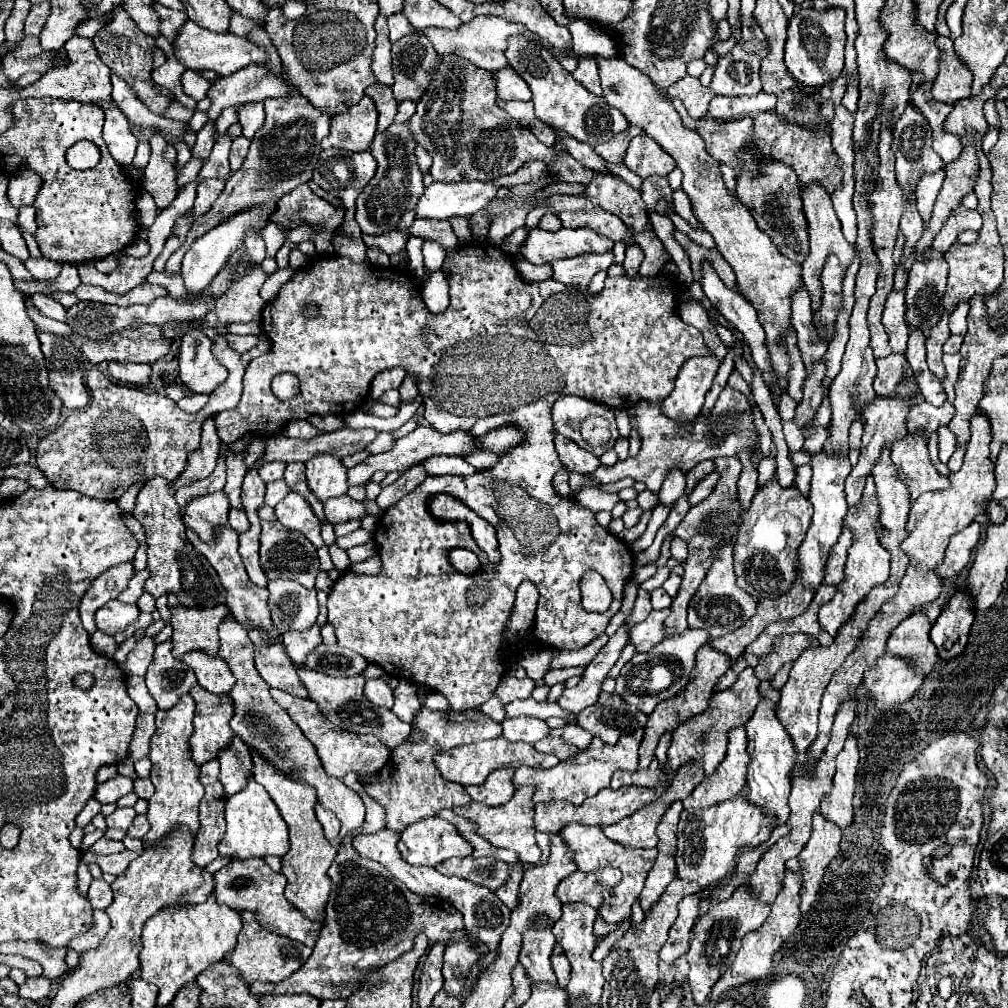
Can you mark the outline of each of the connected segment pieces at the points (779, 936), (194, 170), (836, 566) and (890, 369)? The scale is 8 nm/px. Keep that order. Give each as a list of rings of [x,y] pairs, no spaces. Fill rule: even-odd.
[[[785,870],[785,882],[783,882],[783,890],[777,894],[777,900],[771,904],[771,914],[769,918],[763,922],[761,928],[745,934],[743,938],[743,944],[741,944],[741,950],[737,952],[737,958],[735,962],[731,964],[731,968],[728,968],[717,980],[717,984],[713,986],[713,994],[711,998],[713,1000],[719,1000],[719,996],[731,988],[737,988],[745,982],[751,982],[751,980],[759,980],[759,978],[767,978],[771,974],[771,958],[773,954],[777,952],[777,948],[793,934],[793,930],[797,928],[799,920],[801,920],[801,898],[799,898],[799,890],[801,890],[801,874],[797,872],[791,872],[791,870]]]
[[[191,158],[191,160],[179,170],[179,174],[177,174],[177,186],[179,186],[179,190],[181,190],[187,182],[193,182],[193,178],[197,178],[199,170],[201,170],[201,160]]]
[[[843,528],[837,544],[833,544],[829,550],[829,558],[825,564],[825,576],[823,576],[825,586],[837,586],[837,582],[841,582],[849,542],[853,542],[853,534],[849,534],[849,528]]]
[[[891,354],[885,358],[877,358],[877,376],[873,380],[873,388],[877,394],[893,394],[897,382],[901,382],[905,358],[901,354]]]

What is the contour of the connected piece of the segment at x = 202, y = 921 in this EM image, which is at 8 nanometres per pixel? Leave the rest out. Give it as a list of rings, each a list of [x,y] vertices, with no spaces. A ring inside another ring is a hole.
[[[215,892],[201,904],[177,904],[159,910],[143,926],[143,950],[141,960],[141,978],[159,988],[157,1004],[167,1006],[181,986],[195,982],[199,972],[211,964],[225,958],[233,950],[235,938],[241,930],[241,914],[231,910],[225,904],[215,900]]]

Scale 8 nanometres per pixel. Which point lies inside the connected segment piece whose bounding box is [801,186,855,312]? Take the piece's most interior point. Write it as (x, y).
(825, 237)

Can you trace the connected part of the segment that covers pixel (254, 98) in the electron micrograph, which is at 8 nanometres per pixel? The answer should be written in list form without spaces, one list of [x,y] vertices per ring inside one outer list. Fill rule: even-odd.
[[[249,64],[231,76],[217,78],[209,86],[207,98],[211,100],[211,108],[207,110],[209,116],[207,122],[215,122],[223,112],[223,108],[241,106],[247,102],[259,102],[265,98],[289,96],[293,90],[295,88],[285,76],[273,78],[273,74],[265,70],[265,66]]]

